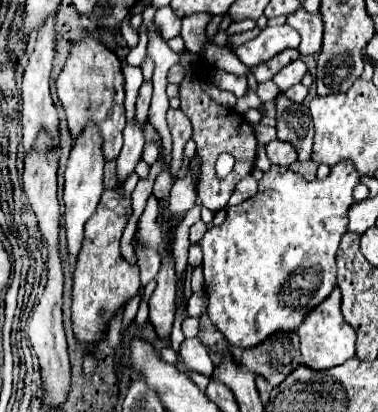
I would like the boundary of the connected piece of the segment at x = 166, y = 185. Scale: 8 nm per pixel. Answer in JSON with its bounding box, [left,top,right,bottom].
[153,170,173,206]

